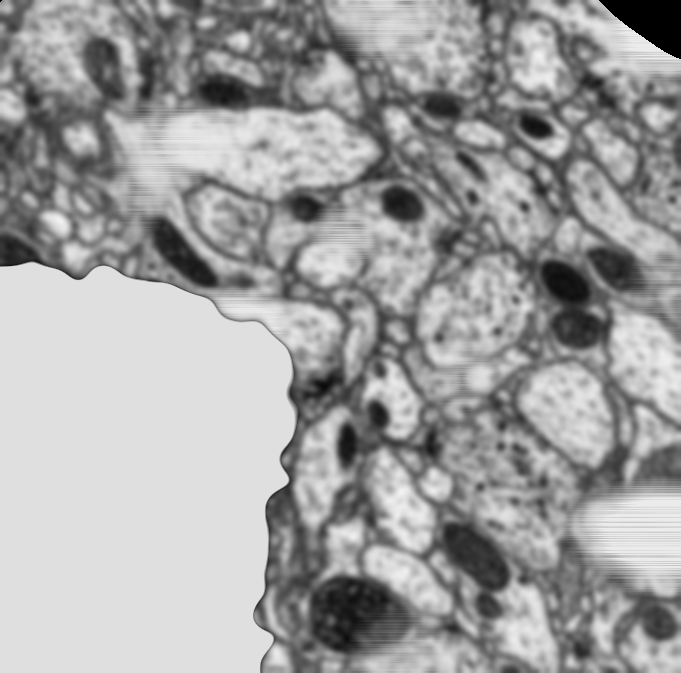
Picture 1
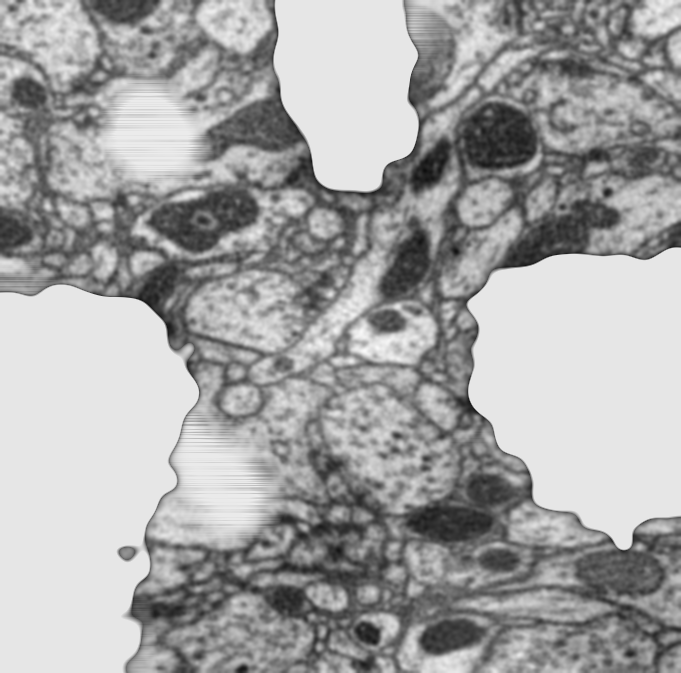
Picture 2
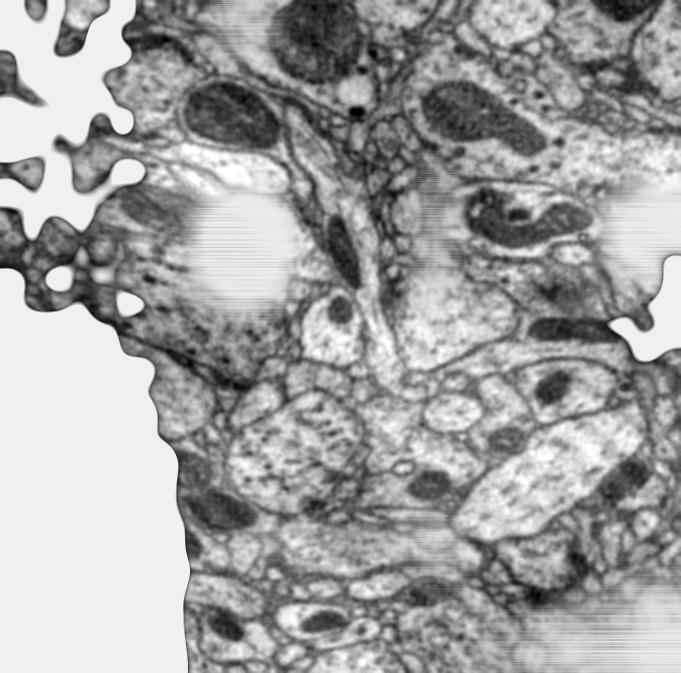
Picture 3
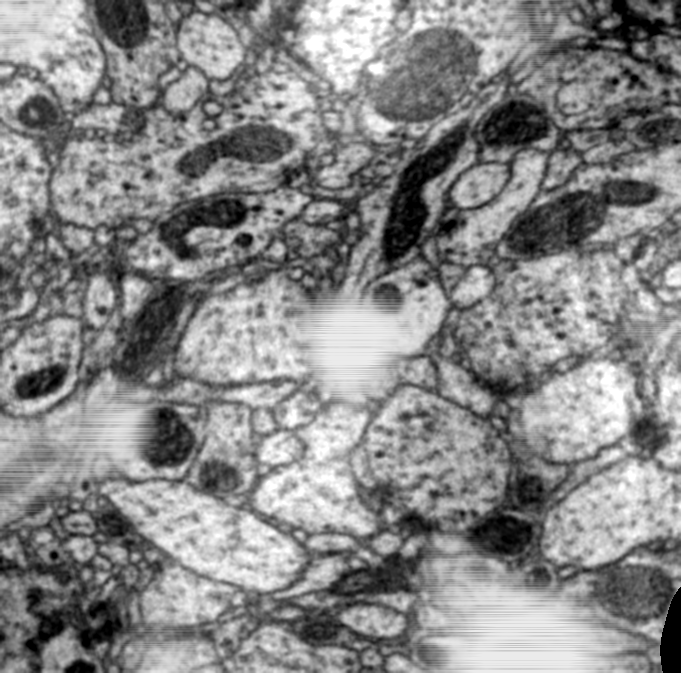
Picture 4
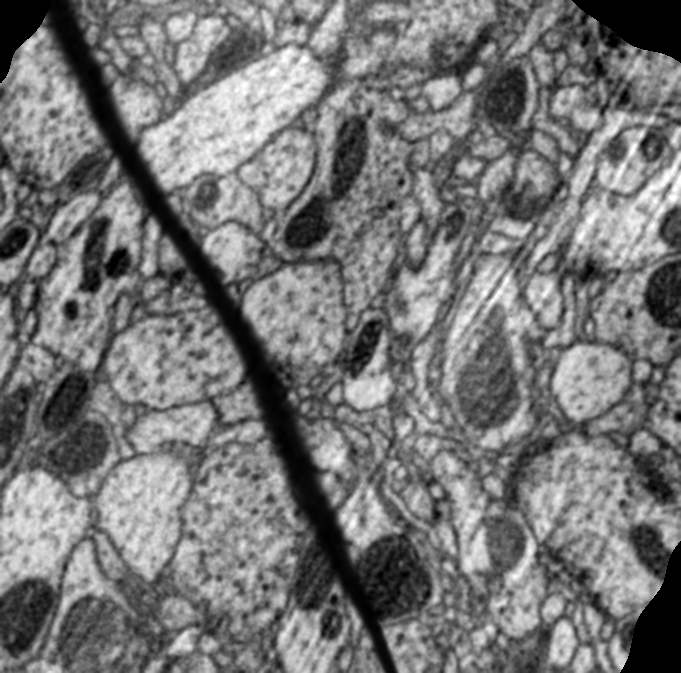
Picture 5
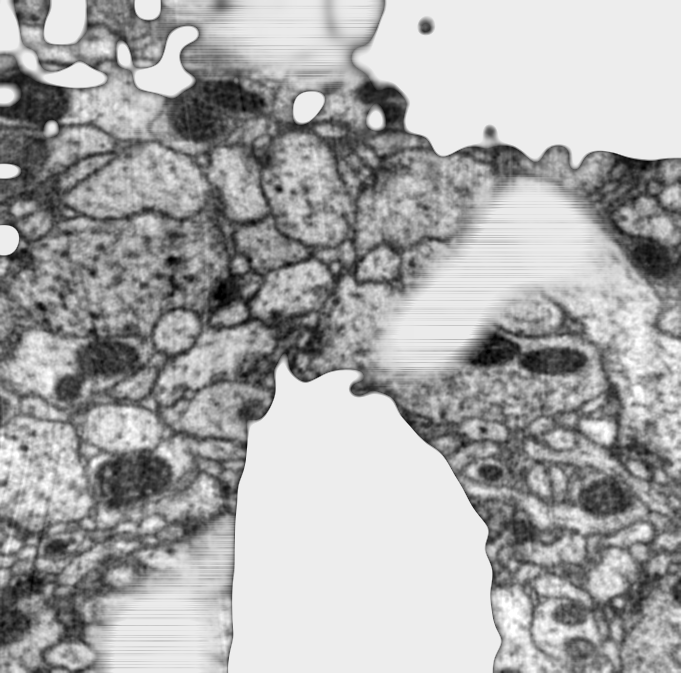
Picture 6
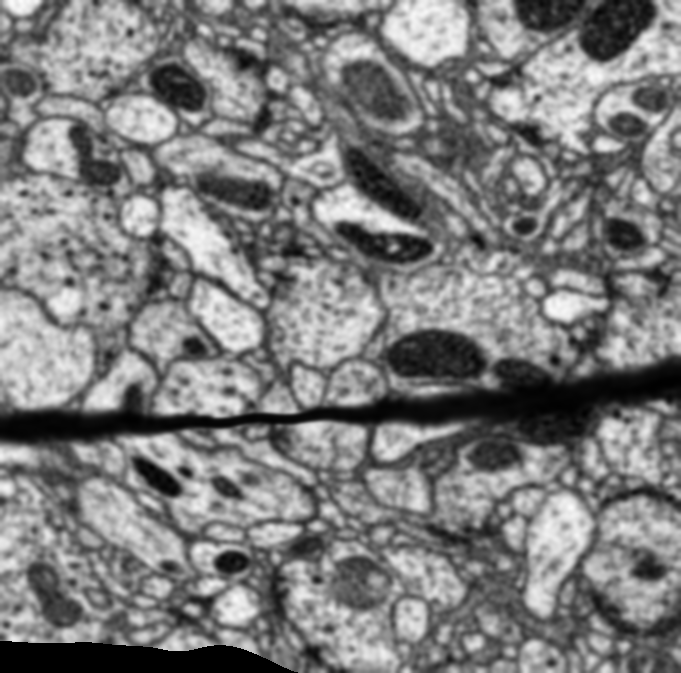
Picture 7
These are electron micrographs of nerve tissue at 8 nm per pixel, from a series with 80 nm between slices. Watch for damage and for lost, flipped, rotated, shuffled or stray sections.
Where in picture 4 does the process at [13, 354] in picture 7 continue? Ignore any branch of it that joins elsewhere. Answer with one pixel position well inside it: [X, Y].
[574, 415]

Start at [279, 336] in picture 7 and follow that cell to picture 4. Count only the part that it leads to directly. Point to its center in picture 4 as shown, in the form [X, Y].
[268, 325]

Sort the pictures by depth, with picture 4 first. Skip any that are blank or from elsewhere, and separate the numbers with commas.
4, 2, 3, 1, 5, 6, 7

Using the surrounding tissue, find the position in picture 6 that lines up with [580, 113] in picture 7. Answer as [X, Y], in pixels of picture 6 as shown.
[516, 607]

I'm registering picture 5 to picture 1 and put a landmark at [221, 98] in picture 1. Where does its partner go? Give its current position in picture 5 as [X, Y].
[232, 65]

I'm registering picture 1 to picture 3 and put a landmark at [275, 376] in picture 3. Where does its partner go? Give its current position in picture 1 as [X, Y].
[455, 399]

